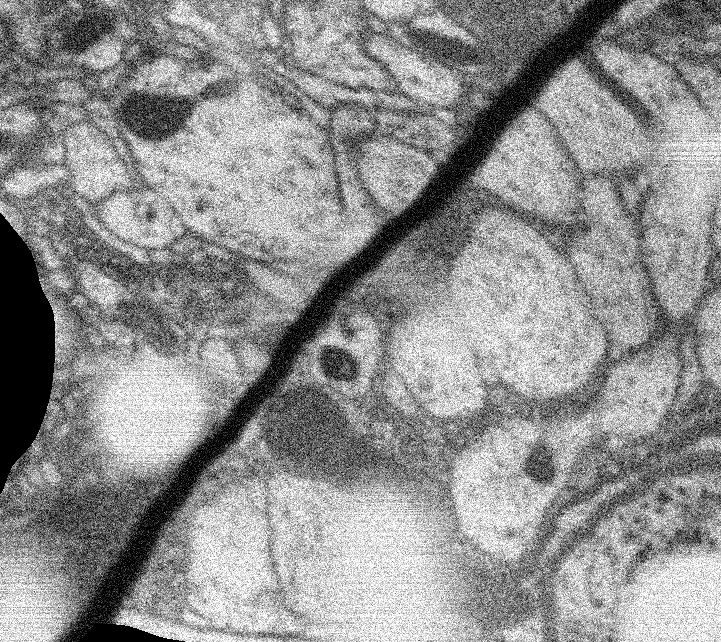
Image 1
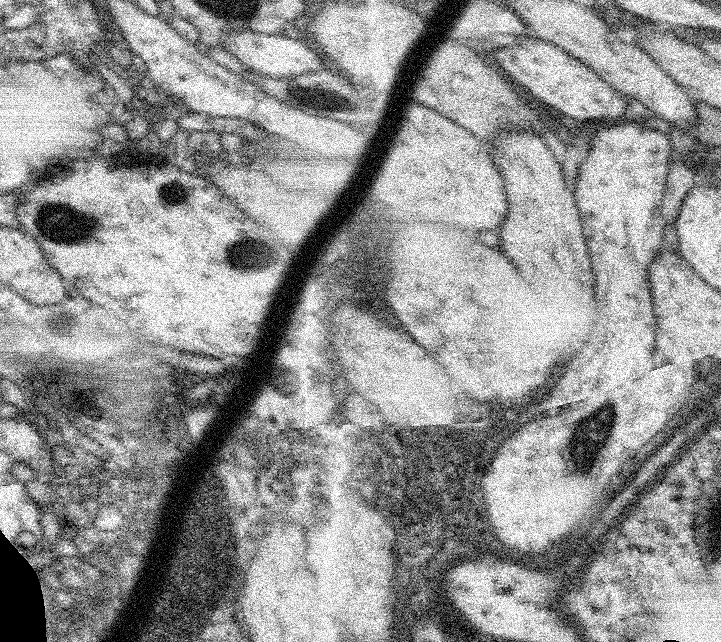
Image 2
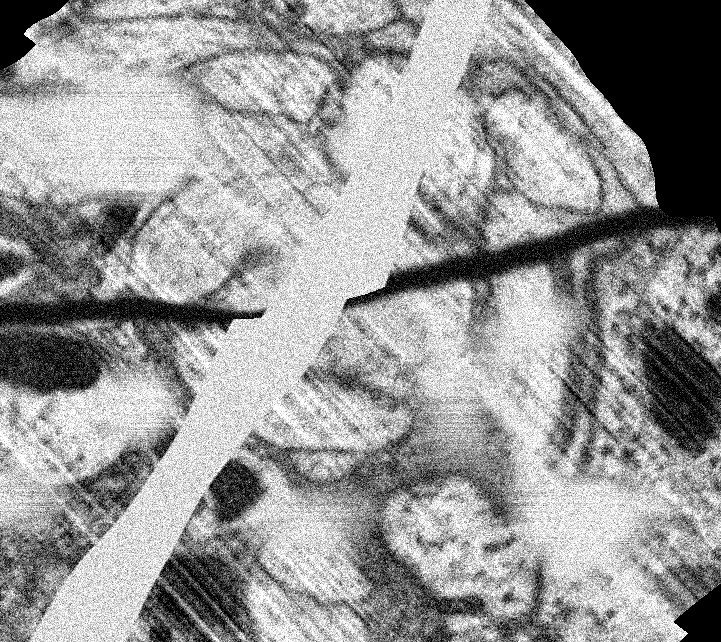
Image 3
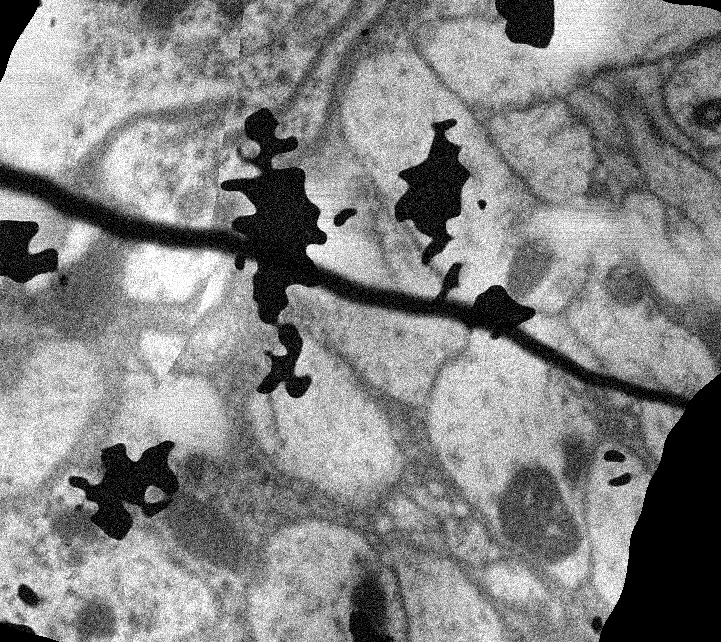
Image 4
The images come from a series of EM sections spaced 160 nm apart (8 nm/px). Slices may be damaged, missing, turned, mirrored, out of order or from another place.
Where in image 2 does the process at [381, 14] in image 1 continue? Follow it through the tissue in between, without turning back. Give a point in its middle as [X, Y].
[279, 57]

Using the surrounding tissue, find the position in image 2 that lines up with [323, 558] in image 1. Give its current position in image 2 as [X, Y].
[373, 603]

